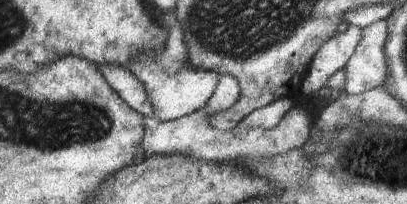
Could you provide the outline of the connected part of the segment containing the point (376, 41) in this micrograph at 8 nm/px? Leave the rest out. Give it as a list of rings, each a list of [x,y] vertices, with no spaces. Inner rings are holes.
[[[381,19],[362,29],[359,45],[345,66],[344,90],[347,94],[381,88],[385,83],[387,61],[383,45],[386,41],[386,25],[387,21]]]

